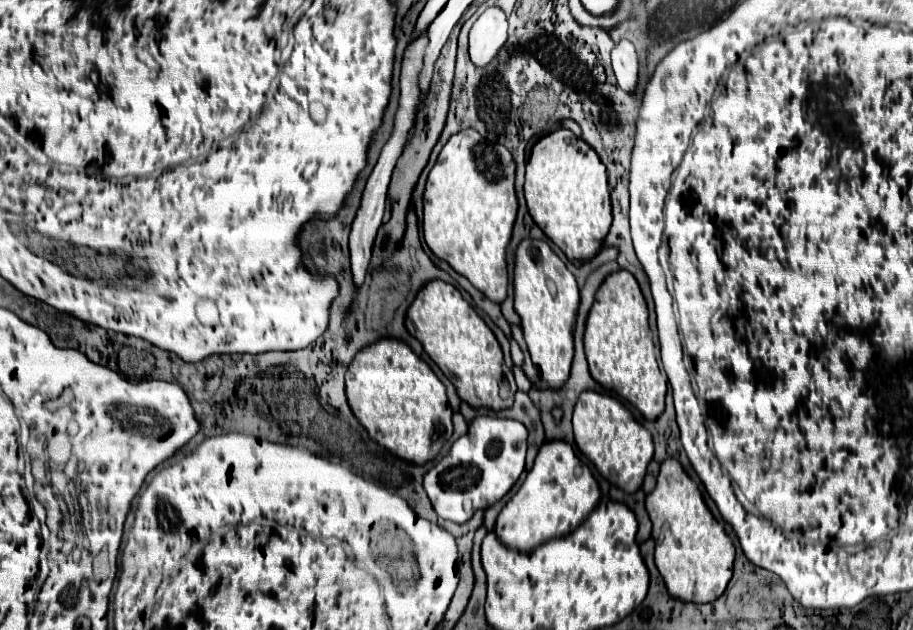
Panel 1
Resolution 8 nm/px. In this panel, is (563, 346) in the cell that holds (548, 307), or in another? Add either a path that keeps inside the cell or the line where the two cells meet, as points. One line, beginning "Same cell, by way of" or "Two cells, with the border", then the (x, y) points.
Same cell, by way of (562, 338)

